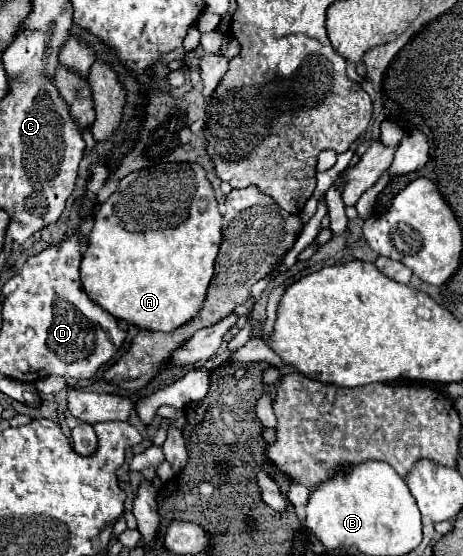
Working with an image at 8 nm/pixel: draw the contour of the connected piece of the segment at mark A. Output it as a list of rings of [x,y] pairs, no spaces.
[[[172,162],[136,170],[118,182],[118,188],[94,216],[94,228],[80,264],[82,288],[92,302],[110,312],[116,320],[152,332],[172,332],[202,310],[222,240],[220,228],[222,216],[218,202],[202,166]]]

